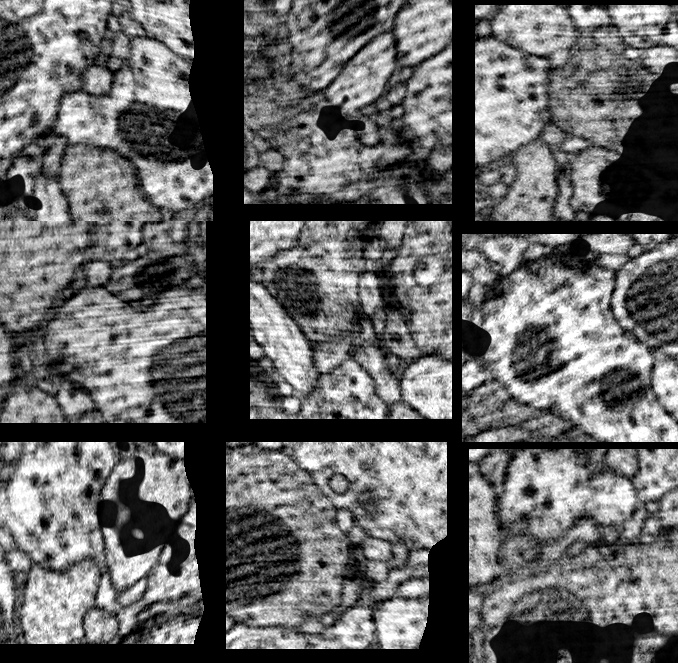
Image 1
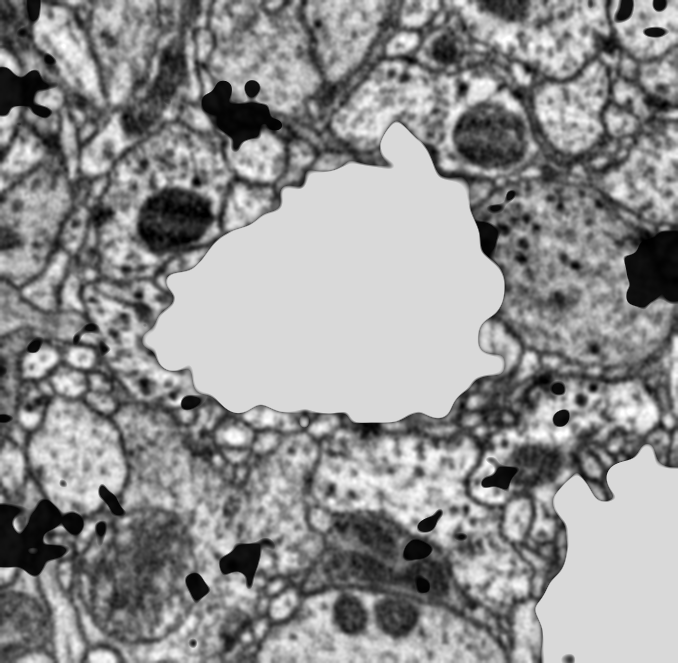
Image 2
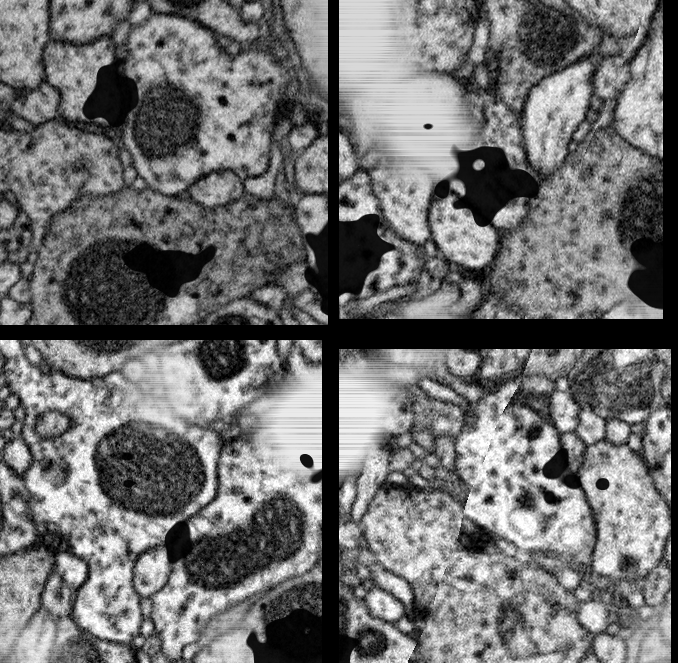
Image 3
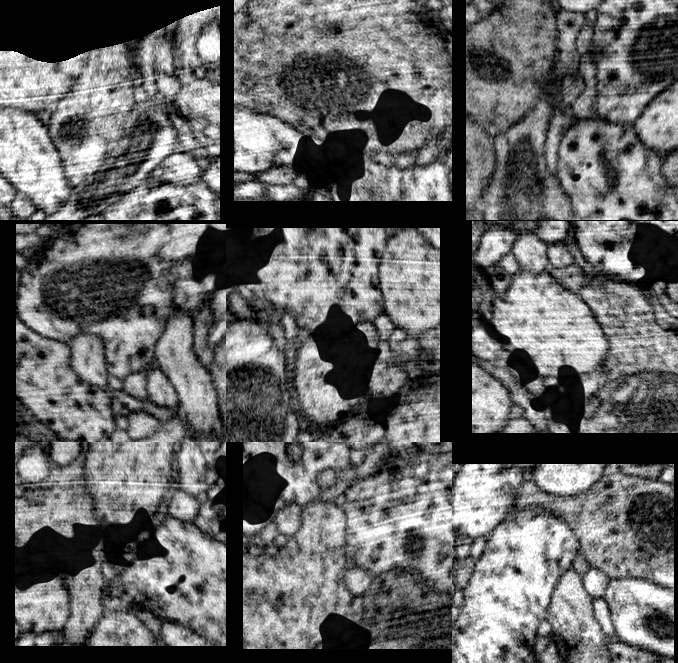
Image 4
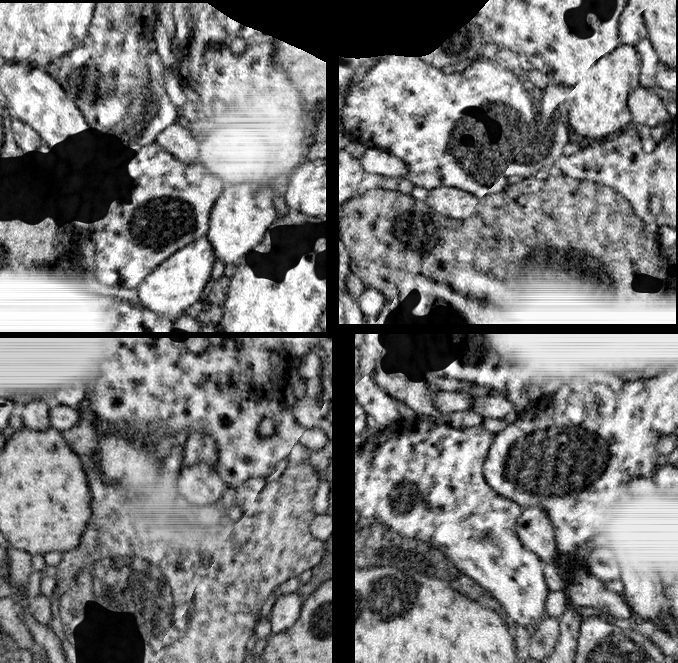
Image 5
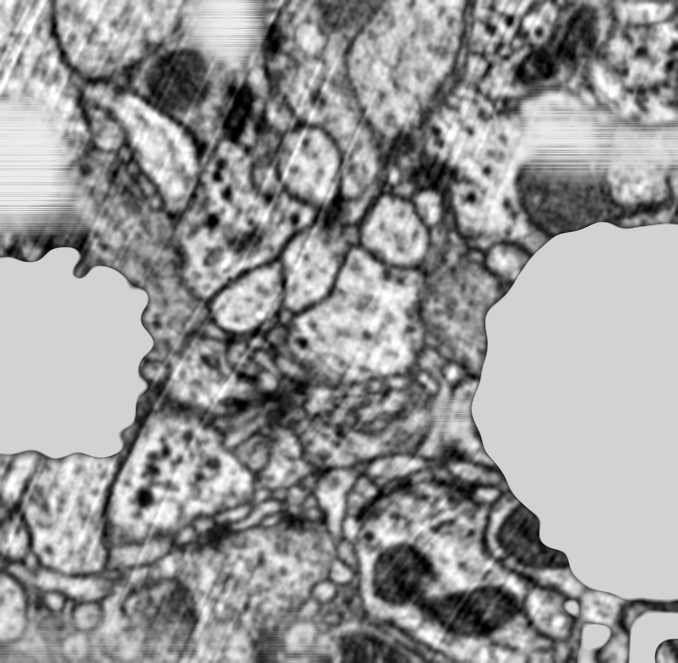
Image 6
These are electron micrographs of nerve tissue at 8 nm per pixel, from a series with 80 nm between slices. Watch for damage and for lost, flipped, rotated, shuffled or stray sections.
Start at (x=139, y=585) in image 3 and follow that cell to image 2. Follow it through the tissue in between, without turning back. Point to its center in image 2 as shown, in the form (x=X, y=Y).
(x=517, y=515)

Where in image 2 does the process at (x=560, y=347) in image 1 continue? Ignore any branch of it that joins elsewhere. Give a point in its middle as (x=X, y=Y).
(x=420, y=485)

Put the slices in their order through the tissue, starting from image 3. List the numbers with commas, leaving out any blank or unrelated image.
3, 6, 1, 5, 4, 2

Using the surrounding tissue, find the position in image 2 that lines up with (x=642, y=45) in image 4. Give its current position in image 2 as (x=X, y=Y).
(x=151, y=214)

